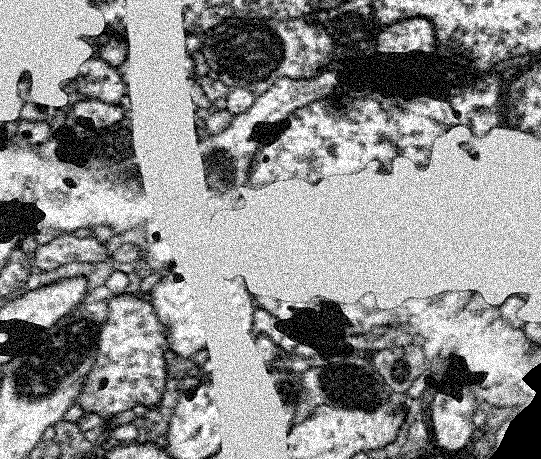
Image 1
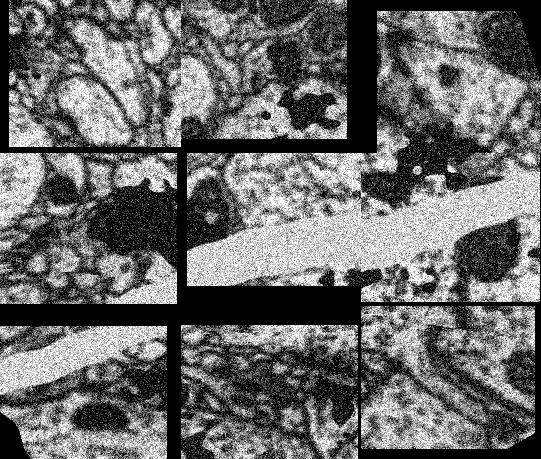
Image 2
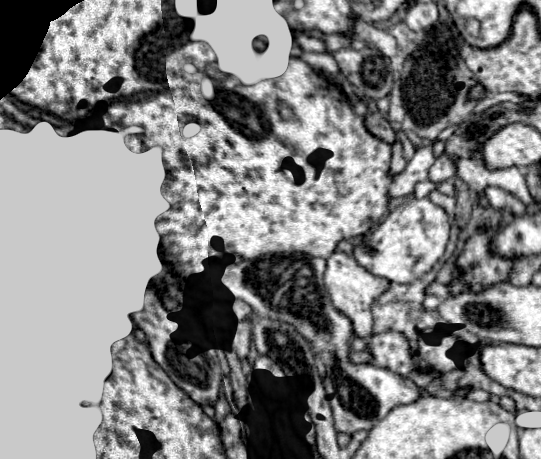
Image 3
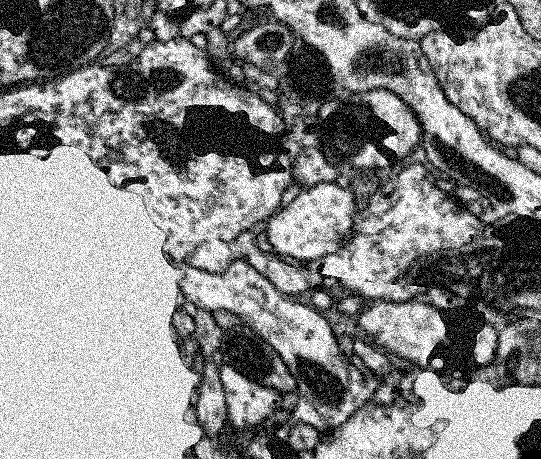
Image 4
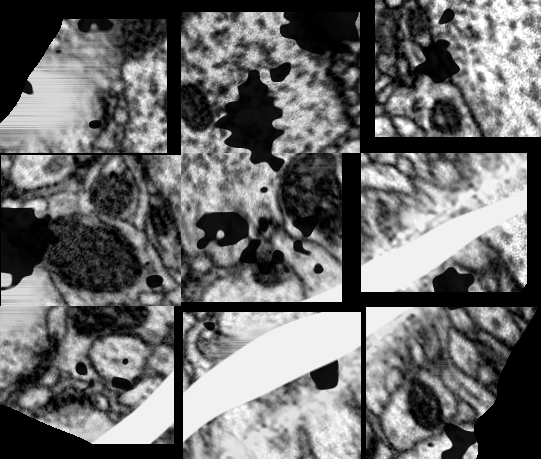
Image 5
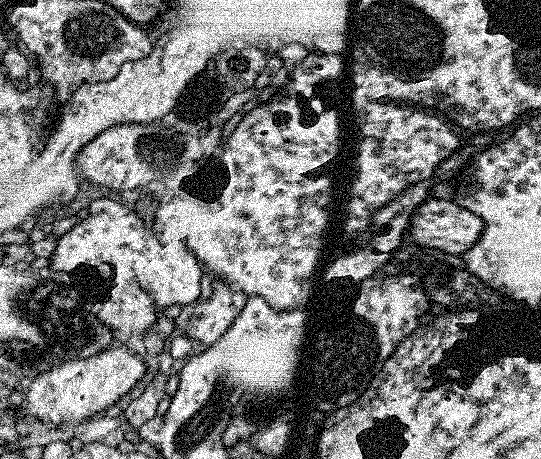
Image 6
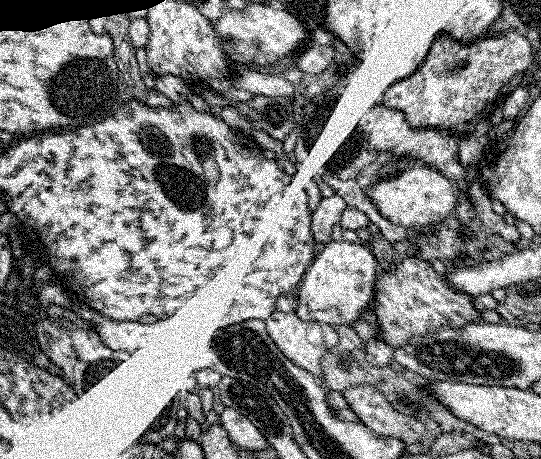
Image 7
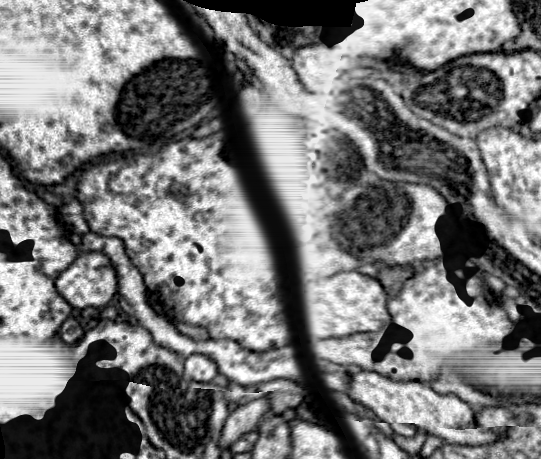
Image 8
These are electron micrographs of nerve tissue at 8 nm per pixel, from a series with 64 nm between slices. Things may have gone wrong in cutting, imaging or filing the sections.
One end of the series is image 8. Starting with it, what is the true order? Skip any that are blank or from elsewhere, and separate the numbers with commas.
8, 4, 6, 1, 7, 3, 5, 2

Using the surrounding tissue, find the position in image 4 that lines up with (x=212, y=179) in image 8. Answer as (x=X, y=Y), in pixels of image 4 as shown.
(x=109, y=112)

